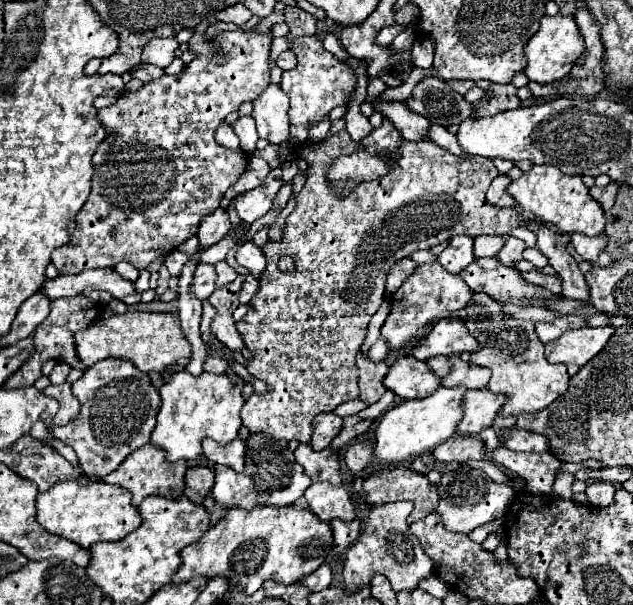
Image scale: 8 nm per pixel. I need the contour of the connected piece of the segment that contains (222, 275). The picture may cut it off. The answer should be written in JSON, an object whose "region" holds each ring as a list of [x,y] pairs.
{"region":[[[225,262],[215,264],[215,272],[217,272],[217,284],[215,284],[217,288],[221,288],[221,286],[225,286],[237,278],[237,272],[233,268],[229,268]]]}

